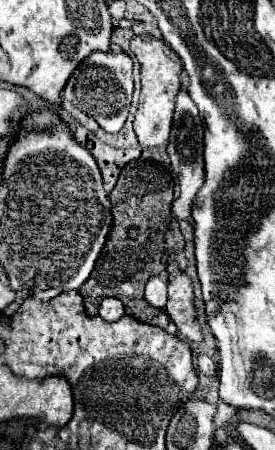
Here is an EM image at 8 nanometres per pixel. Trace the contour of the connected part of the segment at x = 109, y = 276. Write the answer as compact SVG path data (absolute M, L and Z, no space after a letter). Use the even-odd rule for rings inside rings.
M132 160L128 162L128 166L124 166L110 194L112 218L114 218L112 230L106 238L106 244L100 252L100 258L96 260L96 266L90 278L80 288L88 316L98 314L98 306L106 296L116 296L118 300L124 302L126 314L138 318L140 322L160 326L160 328L166 328L170 324L170 318L164 310L152 308L146 302L144 286L148 278L166 270L166 262L172 252L178 252L184 248L180 226L170 212L172 198L174 198L172 190L174 190L174 178L170 170L166 170L162 164L154 160ZM130 226L136 226L140 230L138 240L128 240L126 234Z

